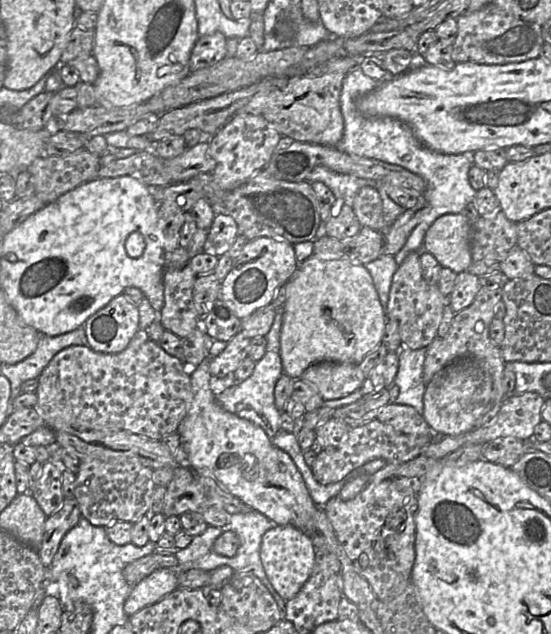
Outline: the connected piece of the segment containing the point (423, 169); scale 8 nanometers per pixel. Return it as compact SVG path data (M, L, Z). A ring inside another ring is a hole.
M354 68L345 76L340 94L344 132L335 147L348 154L402 166L424 180L425 190L422 192L422 197L427 203L427 212L412 230L404 246L394 255L399 265L410 252L417 251L420 254L423 250L424 236L436 219L446 214L462 214L466 205L474 201L477 191L470 186L468 180L468 172L474 165L471 153L448 155L435 152L424 146L416 138L410 126L403 121L388 116L366 117L359 113L358 99L375 90L380 84L379 81L365 75L360 68Z

